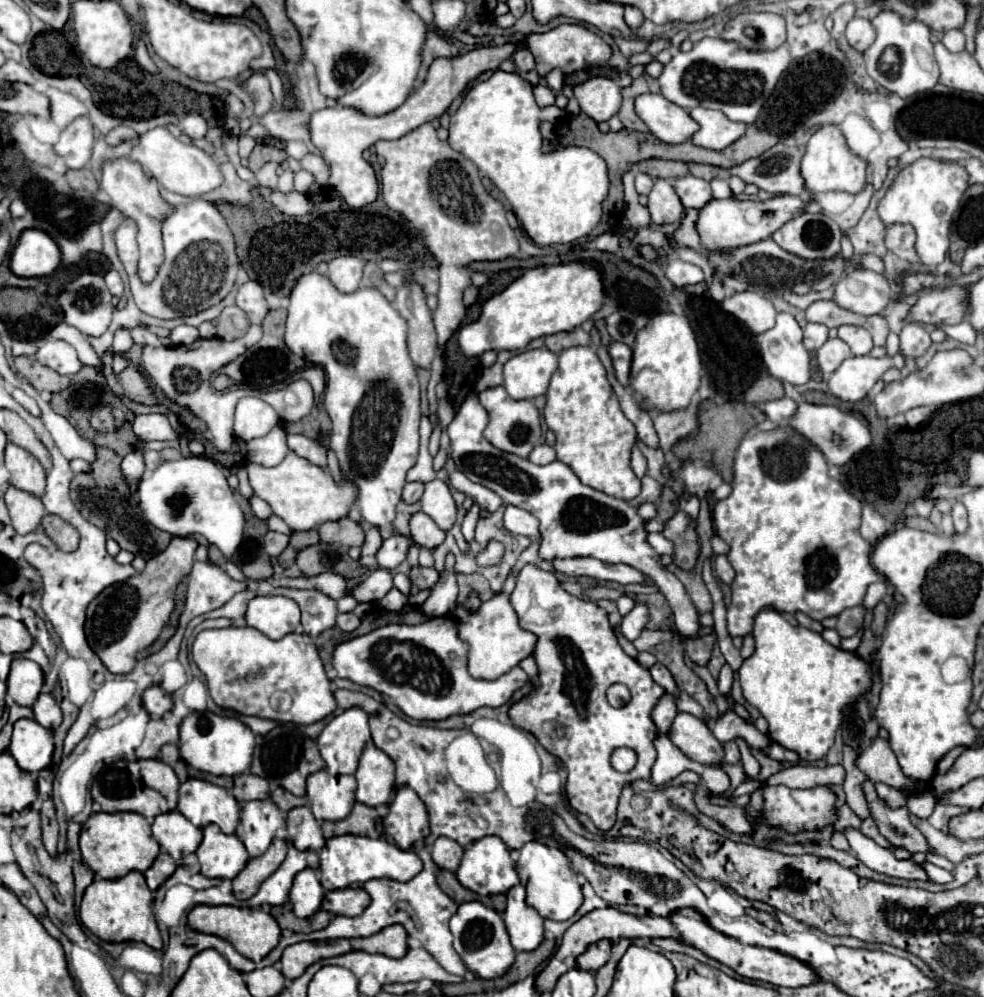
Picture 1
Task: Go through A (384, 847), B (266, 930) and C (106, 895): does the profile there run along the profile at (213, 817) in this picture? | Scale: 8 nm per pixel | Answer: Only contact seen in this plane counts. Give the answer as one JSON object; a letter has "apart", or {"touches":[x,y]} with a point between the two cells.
{"A":"apart","B":"apart","C":"apart"}

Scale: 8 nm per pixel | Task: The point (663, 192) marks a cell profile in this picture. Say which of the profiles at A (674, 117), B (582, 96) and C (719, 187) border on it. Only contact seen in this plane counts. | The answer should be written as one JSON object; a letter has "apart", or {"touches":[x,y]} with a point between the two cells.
{"A":"apart","B":"apart","C":"apart"}

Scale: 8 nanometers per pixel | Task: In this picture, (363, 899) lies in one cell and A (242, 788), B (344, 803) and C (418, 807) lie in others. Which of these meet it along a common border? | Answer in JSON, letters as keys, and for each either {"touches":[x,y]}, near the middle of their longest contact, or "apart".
{"A":"apart","B":"apart","C":"apart"}

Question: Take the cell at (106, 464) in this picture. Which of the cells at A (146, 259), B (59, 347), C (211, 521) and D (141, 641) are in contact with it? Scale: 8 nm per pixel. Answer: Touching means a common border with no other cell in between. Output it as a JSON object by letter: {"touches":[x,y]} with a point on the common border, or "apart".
{"A":"apart","B":"apart","C":{"touches":[149,522]},"D":{"touches":[161,551]}}

